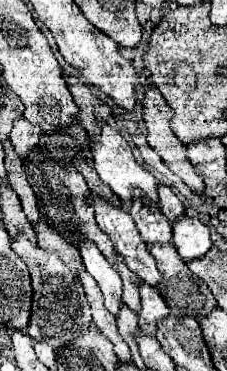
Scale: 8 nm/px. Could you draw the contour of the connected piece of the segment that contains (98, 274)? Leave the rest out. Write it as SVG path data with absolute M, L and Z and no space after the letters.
M81 242L81 258L85 264L85 270L97 280L103 298L105 298L105 308L117 316L121 308L121 278L115 272L115 268L107 262L107 258L97 250L95 244L91 242Z

